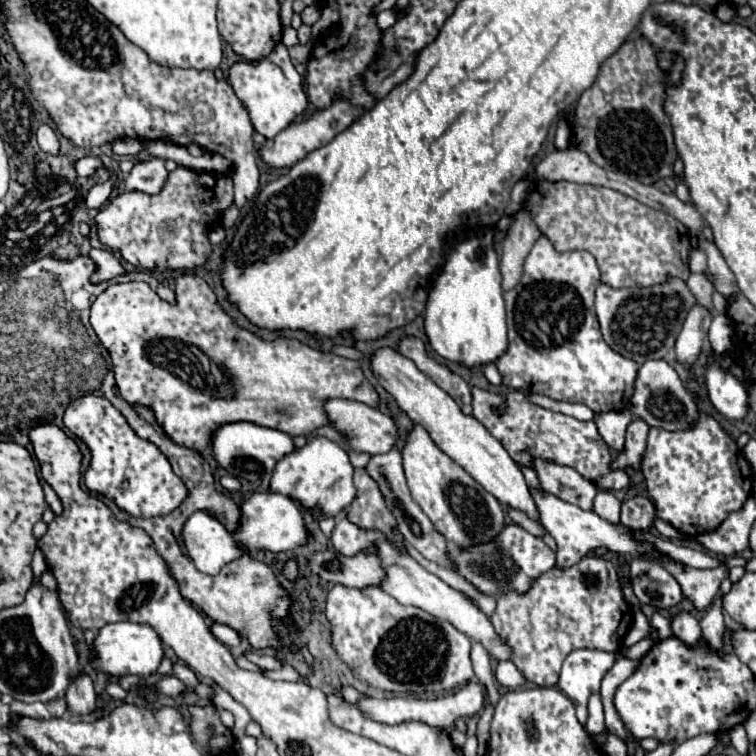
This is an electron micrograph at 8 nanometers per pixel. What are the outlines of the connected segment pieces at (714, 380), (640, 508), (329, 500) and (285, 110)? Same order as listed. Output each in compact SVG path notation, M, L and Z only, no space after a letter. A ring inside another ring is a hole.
M715 360L705 366L705 376L707 376L709 400L713 402L717 412L729 420L745 418L747 390L743 388L743 384L729 372L723 372Z
M635 496L621 504L621 524L629 528L647 530L655 520L655 506L649 498Z
M313 438L307 442L307 446L287 454L281 462L277 462L271 476L271 490L297 500L303 512L317 508L323 516L337 516L355 498L353 466L347 452L337 442L327 438Z
M277 44L271 50L271 54L261 62L249 62L249 60L235 62L229 68L227 80L233 86L233 92L237 94L245 110L249 110L249 120L253 122L253 128L265 138L273 138L277 132L285 130L307 106L303 80L295 70L295 66L291 64L285 44Z

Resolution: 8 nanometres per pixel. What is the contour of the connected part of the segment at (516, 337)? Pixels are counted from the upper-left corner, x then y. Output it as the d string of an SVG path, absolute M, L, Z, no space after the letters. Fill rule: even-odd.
M545 236L535 242L525 260L521 282L513 290L505 292L509 348L501 358L497 358L495 364L507 388L521 390L523 394L535 392L561 402L585 404L595 414L621 410L629 404L639 366L633 360L613 352L601 338L599 322L593 310L597 284L599 268L589 252L557 252Z

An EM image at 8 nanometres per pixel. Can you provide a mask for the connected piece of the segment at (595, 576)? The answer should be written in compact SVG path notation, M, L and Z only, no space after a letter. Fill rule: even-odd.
M585 556L569 570L553 566L525 594L509 590L497 598L491 622L513 648L513 664L537 686L557 686L561 664L573 650L593 648L617 652L623 642L619 624L629 612L617 568L601 556Z

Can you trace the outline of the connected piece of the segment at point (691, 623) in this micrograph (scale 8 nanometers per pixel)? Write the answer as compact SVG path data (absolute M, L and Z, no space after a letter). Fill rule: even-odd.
M679 612L677 616L671 618L671 630L677 638L681 638L685 644L693 646L701 640L701 626L699 622L687 614L687 612Z

